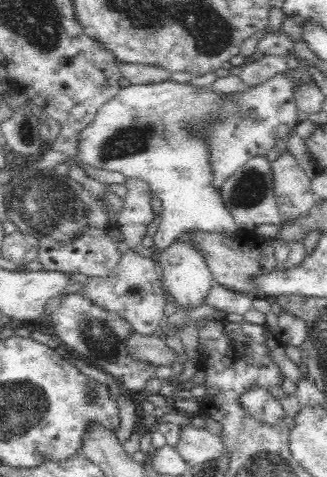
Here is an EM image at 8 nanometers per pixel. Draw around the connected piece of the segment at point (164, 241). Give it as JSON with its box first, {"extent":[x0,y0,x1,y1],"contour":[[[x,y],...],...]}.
{"extent":[74,79,239,251],"contour":[[[169,79],[158,83],[134,83],[121,88],[110,101],[98,107],[94,117],[90,119],[90,123],[86,123],[84,129],[80,129],[80,133],[76,135],[74,161],[81,170],[86,171],[86,174],[89,174],[90,171],[102,169],[119,171],[125,177],[138,177],[147,181],[151,185],[153,195],[162,200],[161,222],[153,237],[156,251],[170,247],[178,237],[188,232],[214,234],[222,236],[226,240],[239,236],[236,226],[232,222],[232,216],[222,205],[220,192],[210,184],[212,174],[210,174],[204,144],[200,140],[188,136],[188,132],[184,132],[180,128],[182,119],[186,121],[190,117],[208,115],[210,111],[214,113],[218,109],[216,101],[218,101],[218,96],[208,87],[206,89],[195,89],[191,85],[173,82]]]}

